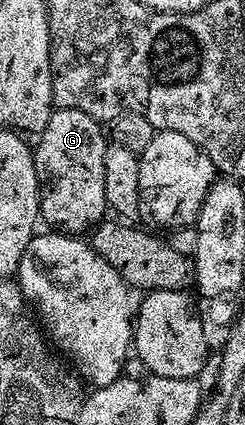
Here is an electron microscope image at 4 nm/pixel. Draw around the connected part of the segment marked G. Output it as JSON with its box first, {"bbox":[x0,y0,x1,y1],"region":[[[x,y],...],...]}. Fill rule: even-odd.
{"bbox":[33,107,108,233],"region":[[[55,107],[37,140],[33,149],[41,219],[59,232],[89,233],[108,212],[104,194],[104,150],[108,136],[103,125],[84,114],[84,110]]]}

